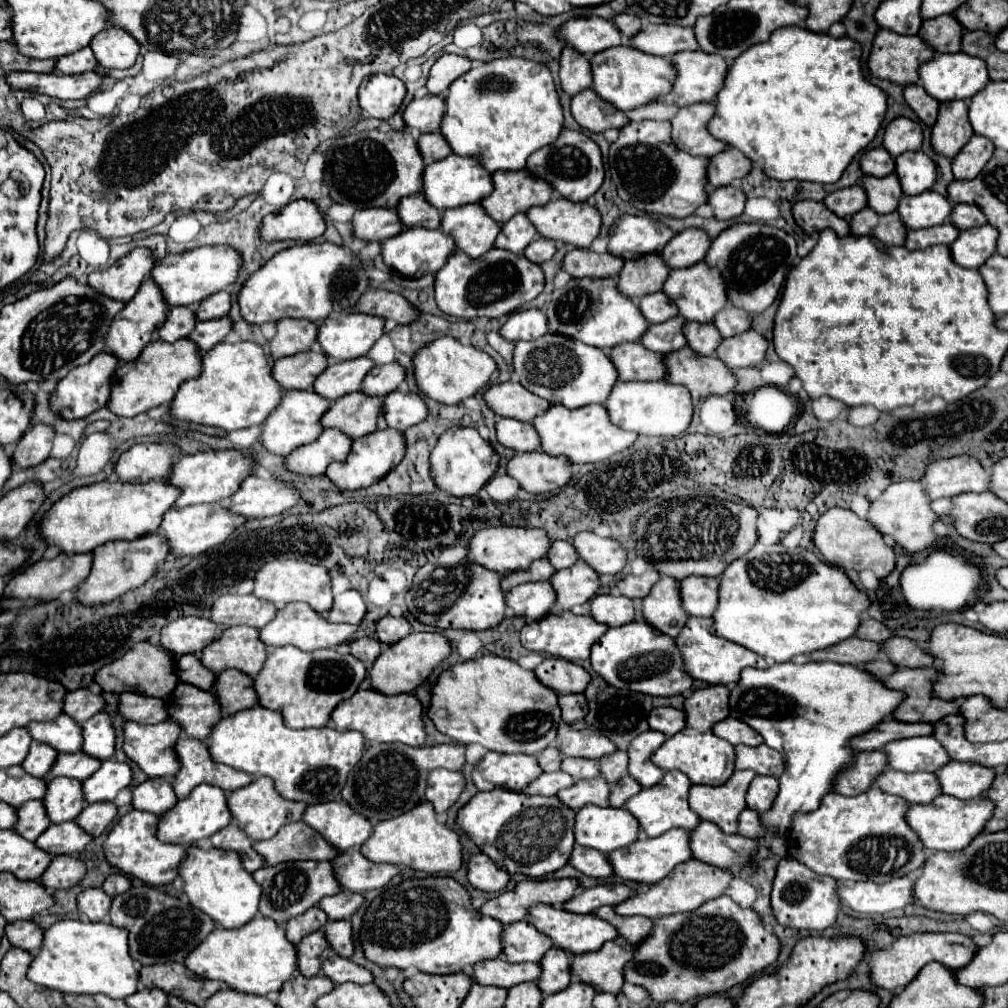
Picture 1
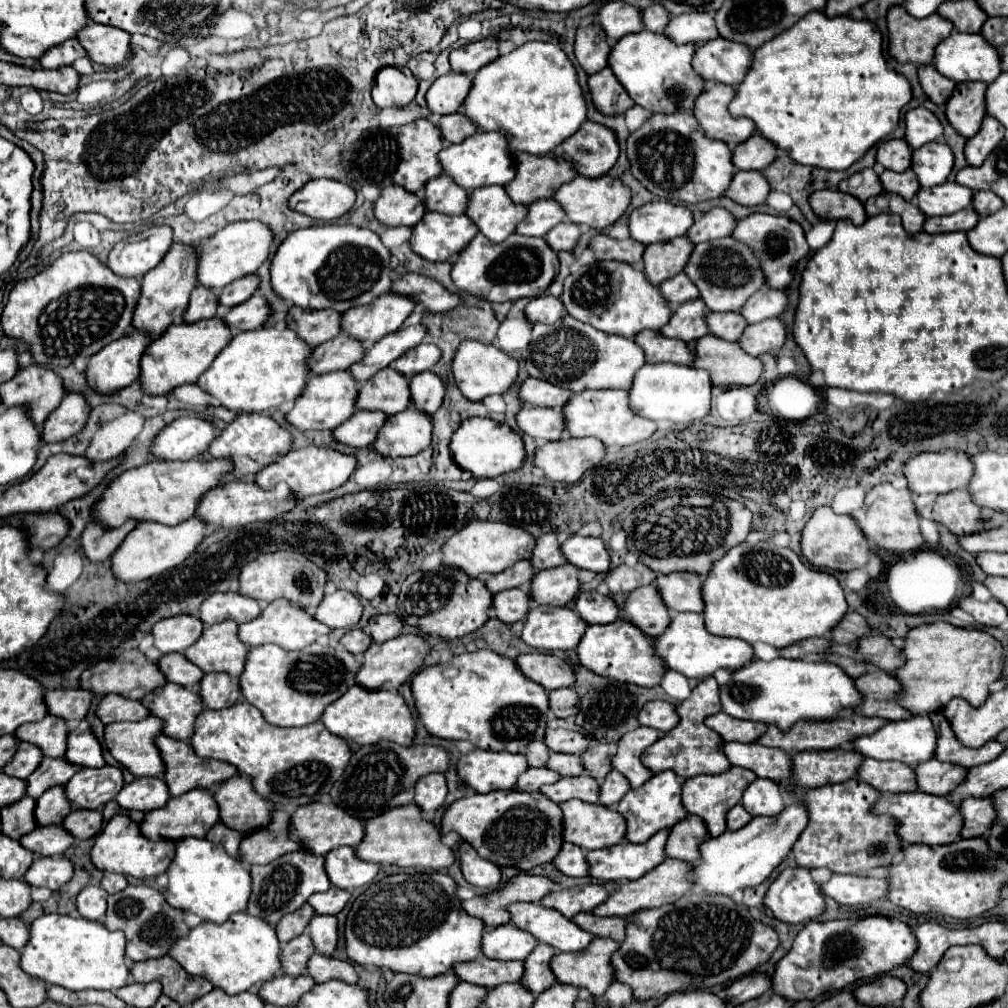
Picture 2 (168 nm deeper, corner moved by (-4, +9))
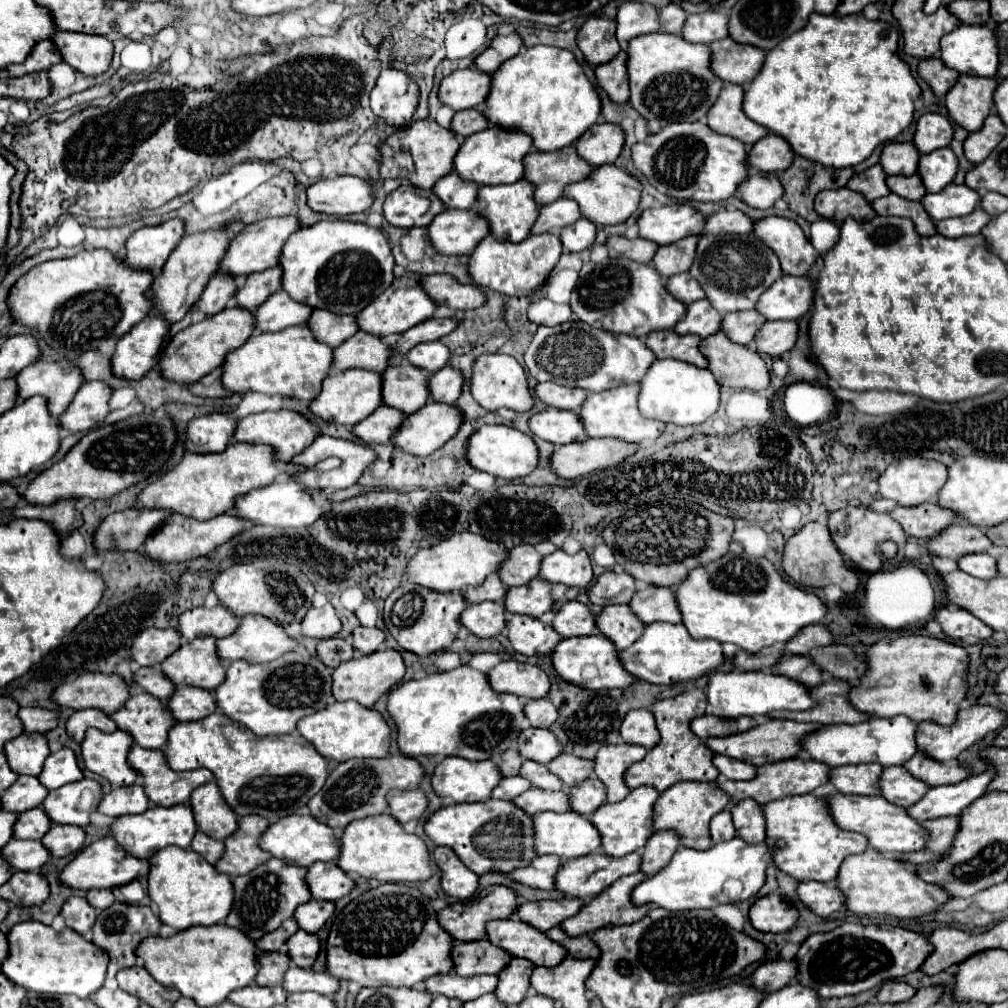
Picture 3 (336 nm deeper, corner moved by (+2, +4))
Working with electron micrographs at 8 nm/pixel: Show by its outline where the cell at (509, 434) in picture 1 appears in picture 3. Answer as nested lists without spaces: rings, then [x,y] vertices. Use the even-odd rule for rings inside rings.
[[[548,408],[540,414],[534,414],[528,424],[536,436],[556,446],[562,446],[568,442],[580,442],[588,438],[584,424],[580,420],[580,414],[572,410]]]

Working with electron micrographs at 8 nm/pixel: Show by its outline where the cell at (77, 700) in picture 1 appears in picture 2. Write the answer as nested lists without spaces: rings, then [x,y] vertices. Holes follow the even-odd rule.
[[[54,689],[46,691],[48,713],[62,717],[66,721],[76,719],[82,721],[92,705],[94,693],[90,689]]]

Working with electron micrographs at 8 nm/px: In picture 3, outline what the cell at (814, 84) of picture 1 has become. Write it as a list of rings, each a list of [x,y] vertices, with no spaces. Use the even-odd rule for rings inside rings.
[[[810,14],[808,24],[800,32],[766,54],[764,68],[746,88],[744,112],[770,132],[786,138],[800,156],[832,168],[860,164],[880,144],[892,142],[912,124],[914,102],[922,94],[910,66],[898,56],[898,38],[896,26],[884,20],[868,20],[862,14]]]

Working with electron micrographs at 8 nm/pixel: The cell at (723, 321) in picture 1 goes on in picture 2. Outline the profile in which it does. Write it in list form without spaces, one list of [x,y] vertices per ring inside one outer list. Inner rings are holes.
[[[762,287],[758,293],[754,293],[744,303],[740,313],[748,323],[758,323],[758,321],[764,321],[770,317],[778,317],[784,311],[786,301],[788,299],[786,299],[784,291],[774,291],[774,289]]]

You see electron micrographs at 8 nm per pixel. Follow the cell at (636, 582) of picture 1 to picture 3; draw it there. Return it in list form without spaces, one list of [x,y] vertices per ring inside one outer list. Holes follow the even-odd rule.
[[[606,570],[588,590],[588,598],[596,606],[628,604],[636,592],[636,580],[630,574]]]

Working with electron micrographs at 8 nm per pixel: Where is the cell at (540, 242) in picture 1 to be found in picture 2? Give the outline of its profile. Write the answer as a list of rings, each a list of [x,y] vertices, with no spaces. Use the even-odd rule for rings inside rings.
[[[562,221],[562,223],[558,223],[556,227],[552,227],[546,233],[544,241],[550,245],[550,249],[554,249],[554,253],[558,253],[558,251],[570,251],[576,245],[578,235],[580,235],[578,225],[570,223],[570,221]]]

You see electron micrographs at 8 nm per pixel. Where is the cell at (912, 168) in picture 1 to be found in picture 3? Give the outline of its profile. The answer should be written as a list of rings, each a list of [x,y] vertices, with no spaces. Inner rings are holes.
[[[940,148],[932,154],[924,154],[918,166],[918,174],[920,178],[924,178],[924,186],[928,186],[928,192],[936,192],[948,186],[954,180],[956,170],[958,160],[950,148]]]

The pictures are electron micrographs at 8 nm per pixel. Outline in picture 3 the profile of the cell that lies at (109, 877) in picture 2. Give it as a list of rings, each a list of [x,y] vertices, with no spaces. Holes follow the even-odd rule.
[[[90,890],[90,892],[86,894],[86,900],[88,900],[88,904],[90,904],[92,908],[96,908],[96,910],[100,912],[100,910],[106,910],[108,906],[112,906],[114,894],[112,894],[110,890]]]

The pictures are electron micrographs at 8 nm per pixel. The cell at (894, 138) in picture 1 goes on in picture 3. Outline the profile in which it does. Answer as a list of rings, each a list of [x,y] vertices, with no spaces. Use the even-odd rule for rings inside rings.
[[[924,114],[918,120],[914,144],[920,150],[920,154],[930,154],[932,150],[946,148],[952,142],[952,122],[942,114]]]

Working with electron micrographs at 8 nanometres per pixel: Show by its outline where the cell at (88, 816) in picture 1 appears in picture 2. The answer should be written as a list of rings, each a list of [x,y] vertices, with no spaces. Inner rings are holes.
[[[74,809],[66,819],[64,819],[64,827],[78,839],[90,839],[94,835],[100,833],[104,823],[102,811],[96,809]]]

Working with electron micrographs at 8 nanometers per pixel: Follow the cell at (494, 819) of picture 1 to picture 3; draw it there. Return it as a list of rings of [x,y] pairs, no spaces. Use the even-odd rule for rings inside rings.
[[[488,800],[474,804],[450,804],[436,810],[424,824],[426,836],[436,846],[448,846],[474,874],[506,872],[526,866],[532,854],[532,818],[524,810],[504,800]]]

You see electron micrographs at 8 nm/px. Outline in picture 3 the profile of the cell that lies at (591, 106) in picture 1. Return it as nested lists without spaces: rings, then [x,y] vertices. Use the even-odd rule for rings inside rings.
[[[620,50],[610,62],[596,66],[598,86],[600,86],[614,102],[626,102],[626,100],[630,98],[626,58],[628,58],[626,50]]]

